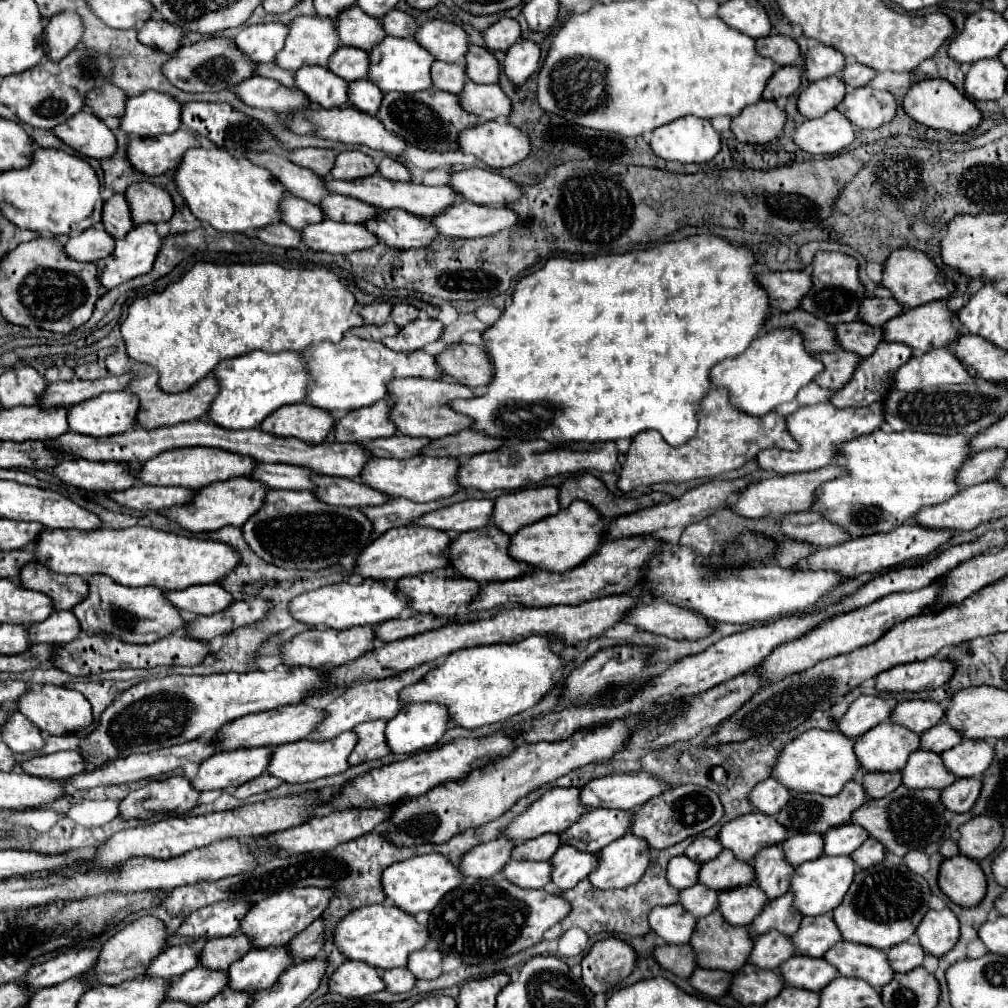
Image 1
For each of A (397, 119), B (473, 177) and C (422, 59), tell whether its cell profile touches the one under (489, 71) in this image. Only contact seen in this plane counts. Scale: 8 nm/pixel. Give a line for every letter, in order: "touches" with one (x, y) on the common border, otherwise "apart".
A: apart
B: apart
C: apart

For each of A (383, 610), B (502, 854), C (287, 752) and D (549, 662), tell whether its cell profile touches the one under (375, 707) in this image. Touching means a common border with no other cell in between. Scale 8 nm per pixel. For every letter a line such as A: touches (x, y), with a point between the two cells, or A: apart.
A: apart
B: apart
C: touches (332, 738)
D: touches (414, 683)

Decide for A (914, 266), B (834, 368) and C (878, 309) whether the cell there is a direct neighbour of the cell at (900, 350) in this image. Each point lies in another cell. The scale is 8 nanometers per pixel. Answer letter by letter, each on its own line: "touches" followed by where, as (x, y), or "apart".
A: apart
B: touches (849, 379)
C: apart

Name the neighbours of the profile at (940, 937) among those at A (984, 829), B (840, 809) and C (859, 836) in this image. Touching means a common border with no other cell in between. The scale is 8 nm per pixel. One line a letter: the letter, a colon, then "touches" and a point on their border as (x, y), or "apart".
A: apart
B: apart
C: apart

